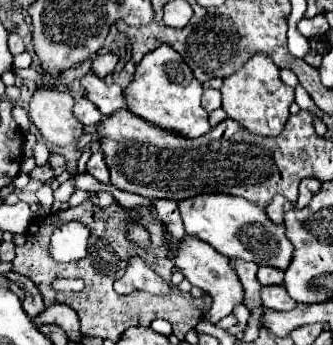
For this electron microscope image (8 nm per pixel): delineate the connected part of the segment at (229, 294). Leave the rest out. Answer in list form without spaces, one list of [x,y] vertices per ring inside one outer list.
[[[187,235],[187,237],[179,243],[179,249],[173,251],[173,261],[175,261],[175,265],[181,269],[181,273],[191,281],[191,285],[207,291],[207,293],[213,297],[213,305],[211,305],[209,315],[207,315],[207,319],[209,319],[211,323],[217,323],[219,319],[231,315],[233,309],[235,309],[239,303],[245,303],[243,287],[241,287],[241,281],[237,279],[237,273],[235,273],[233,265],[231,265],[231,259],[225,259],[225,255],[217,253],[209,243],[199,241],[199,239]]]

